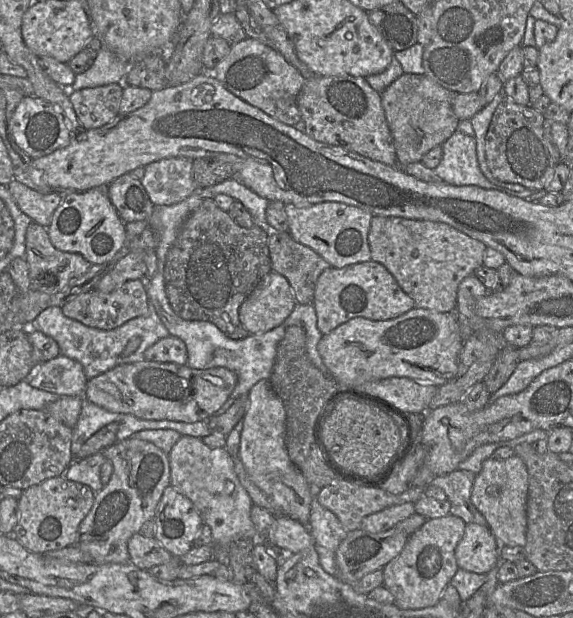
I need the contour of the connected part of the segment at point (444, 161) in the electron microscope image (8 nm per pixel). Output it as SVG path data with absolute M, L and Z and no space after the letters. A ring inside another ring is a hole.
M456 129L442 144L442 149L441 162L433 170L444 183L453 186L474 185L499 191L500 186L492 184L480 170L474 137Z

